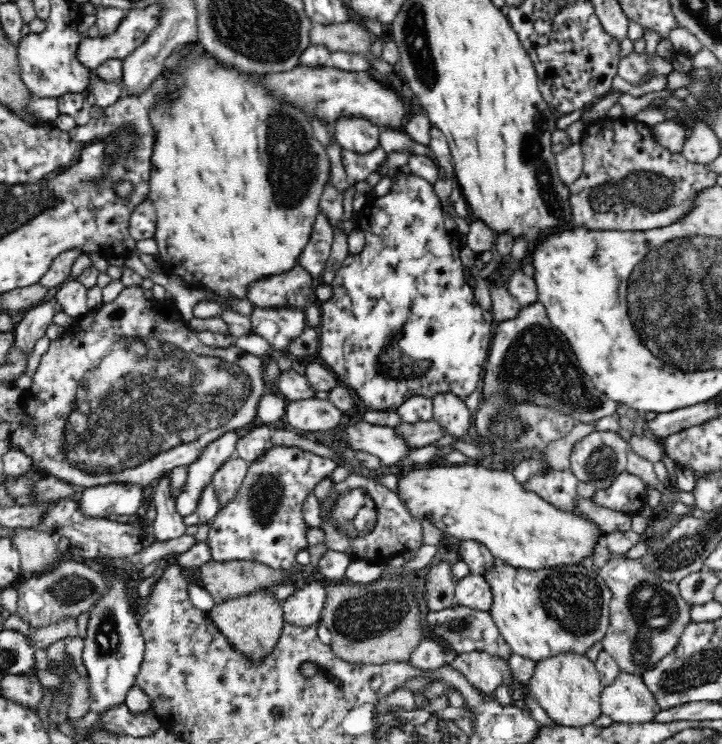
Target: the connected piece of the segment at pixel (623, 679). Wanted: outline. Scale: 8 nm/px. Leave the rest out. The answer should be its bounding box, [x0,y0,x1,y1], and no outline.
[600,671,662,724]

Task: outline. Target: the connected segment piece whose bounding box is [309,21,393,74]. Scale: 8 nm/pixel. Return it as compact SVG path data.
M346 21L333 25L313 23L310 27L309 42L312 45L325 46L330 52L344 51L348 53L366 54L370 66L382 74L390 74L393 65L382 58L374 58L370 45L375 37L361 22Z

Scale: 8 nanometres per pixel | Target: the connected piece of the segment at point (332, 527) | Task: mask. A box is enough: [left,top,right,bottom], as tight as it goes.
[318,474,422,565]

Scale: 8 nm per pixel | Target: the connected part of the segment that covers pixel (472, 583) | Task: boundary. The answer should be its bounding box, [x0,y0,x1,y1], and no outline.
[456,574,493,612]

